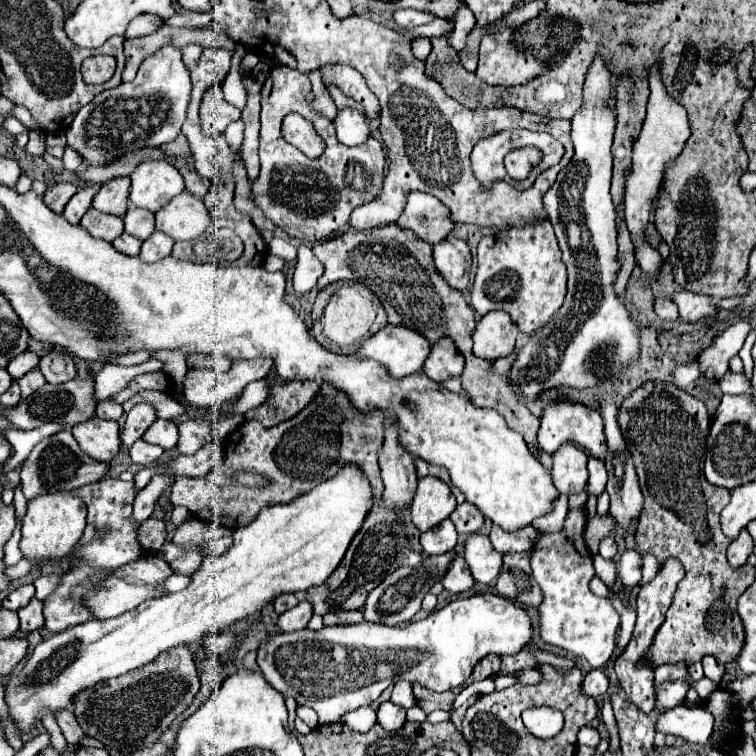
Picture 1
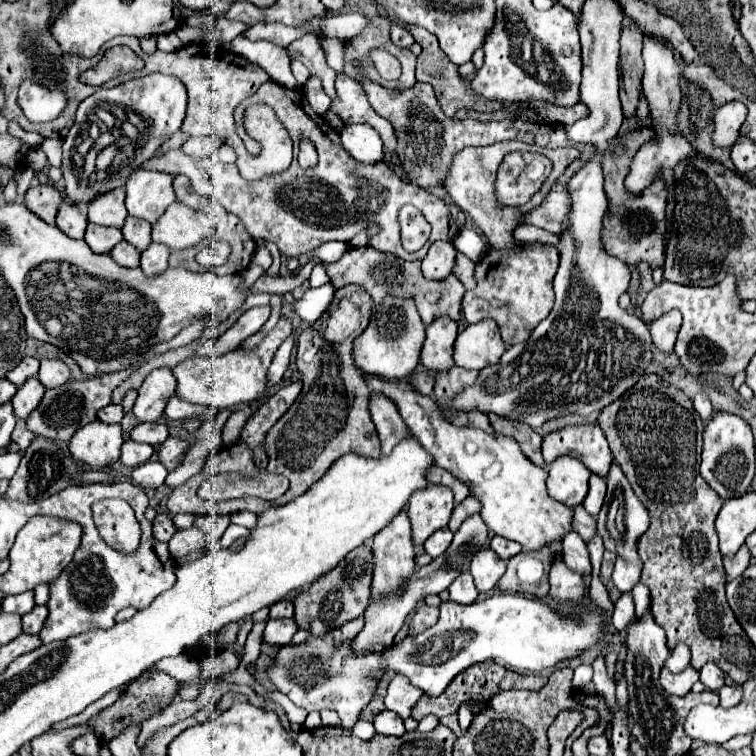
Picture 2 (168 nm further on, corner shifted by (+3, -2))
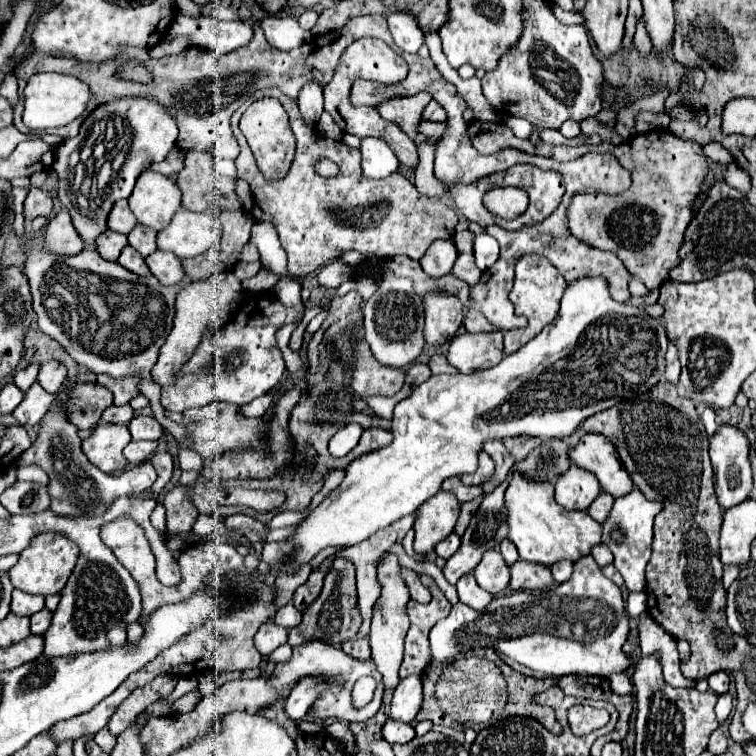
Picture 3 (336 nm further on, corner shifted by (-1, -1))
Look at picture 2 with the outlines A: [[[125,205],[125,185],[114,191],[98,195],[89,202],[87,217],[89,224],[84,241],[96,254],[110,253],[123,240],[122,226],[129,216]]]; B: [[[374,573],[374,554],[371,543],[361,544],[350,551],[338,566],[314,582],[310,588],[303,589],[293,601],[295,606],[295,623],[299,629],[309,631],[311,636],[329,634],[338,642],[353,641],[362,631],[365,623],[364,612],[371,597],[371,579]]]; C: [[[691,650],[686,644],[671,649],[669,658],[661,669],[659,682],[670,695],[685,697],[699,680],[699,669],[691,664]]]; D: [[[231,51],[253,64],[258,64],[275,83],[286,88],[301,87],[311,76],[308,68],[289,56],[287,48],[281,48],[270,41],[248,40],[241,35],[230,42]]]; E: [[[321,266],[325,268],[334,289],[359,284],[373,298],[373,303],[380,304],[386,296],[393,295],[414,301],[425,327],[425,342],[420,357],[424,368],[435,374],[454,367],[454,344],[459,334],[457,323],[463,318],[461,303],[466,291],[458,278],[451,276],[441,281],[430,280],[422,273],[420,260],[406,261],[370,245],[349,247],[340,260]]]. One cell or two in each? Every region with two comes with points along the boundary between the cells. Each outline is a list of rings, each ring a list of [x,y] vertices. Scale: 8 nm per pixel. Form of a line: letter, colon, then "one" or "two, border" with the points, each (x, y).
A: two, border (89, 222), (105, 225), (121, 228)
B: two, border (363, 616), (350, 619), (340, 626), (331, 629), (328, 633)
C: two, border (690, 664), (678, 672), (672, 672), (666, 667), (663, 668)
D: two, border (290, 56), (289, 69), (299, 86)
E: two, border (457, 322), (448, 316), (438, 316), (425, 327)

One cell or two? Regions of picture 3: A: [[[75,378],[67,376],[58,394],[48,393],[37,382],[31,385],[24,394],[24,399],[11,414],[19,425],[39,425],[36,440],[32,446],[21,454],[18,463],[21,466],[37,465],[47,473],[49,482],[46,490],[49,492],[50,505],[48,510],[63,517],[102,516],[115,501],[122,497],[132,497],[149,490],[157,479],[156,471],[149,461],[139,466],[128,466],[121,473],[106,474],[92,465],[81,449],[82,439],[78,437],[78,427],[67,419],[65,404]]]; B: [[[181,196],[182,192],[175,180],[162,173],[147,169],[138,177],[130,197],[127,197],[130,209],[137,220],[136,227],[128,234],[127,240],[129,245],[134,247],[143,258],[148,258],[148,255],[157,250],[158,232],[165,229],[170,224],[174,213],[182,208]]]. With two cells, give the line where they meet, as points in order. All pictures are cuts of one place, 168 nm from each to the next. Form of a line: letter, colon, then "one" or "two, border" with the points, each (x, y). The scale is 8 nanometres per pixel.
A: two, border (55, 394), (49, 409), (41, 418), (40, 424)
B: two, border (137, 223), (145, 224), (157, 232)

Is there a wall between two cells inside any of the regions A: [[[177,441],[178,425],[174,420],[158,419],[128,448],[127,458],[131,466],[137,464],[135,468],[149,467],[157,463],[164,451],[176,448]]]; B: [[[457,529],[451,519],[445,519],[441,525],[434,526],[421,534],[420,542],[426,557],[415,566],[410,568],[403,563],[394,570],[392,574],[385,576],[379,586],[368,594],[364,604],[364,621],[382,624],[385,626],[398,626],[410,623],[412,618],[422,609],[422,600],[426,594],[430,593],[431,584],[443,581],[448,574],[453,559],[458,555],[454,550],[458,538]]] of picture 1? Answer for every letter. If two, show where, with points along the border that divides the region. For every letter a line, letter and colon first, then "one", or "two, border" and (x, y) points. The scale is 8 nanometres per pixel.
A: two, border (140, 440), (144, 439), (148, 443), (154, 443), (163, 451)
B: two, border (453, 549), (439, 554), (426, 555)

